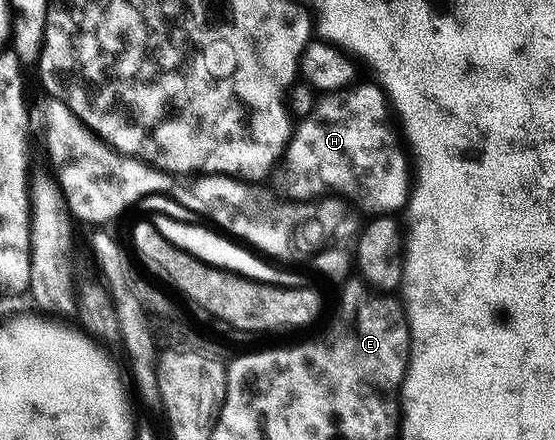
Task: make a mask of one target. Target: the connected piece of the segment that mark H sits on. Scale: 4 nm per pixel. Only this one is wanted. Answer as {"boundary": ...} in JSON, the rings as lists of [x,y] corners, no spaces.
{"boundary":[[[378,84],[359,85],[324,93],[312,111],[298,119],[281,159],[281,170],[283,166],[287,173],[285,194],[288,199],[299,204],[306,198],[319,200],[324,196],[338,196],[350,203],[356,211],[364,210],[367,216],[395,216],[398,210],[400,213],[406,207],[409,197],[409,158],[393,129],[386,94]]]}

